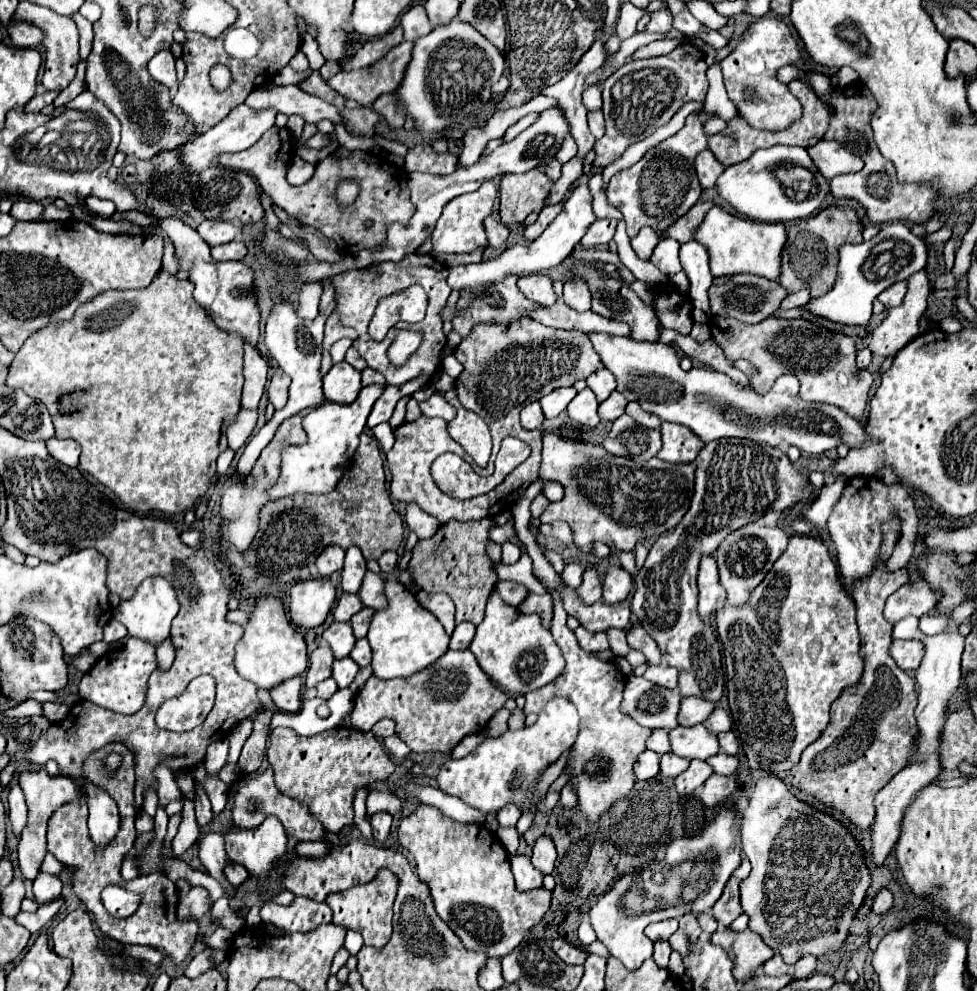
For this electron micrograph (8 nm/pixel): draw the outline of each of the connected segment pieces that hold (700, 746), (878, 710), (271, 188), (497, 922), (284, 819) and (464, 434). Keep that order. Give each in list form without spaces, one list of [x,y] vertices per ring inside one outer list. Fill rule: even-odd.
[[[704,725],[676,727],[670,731],[672,753],[684,759],[708,759],[718,753],[718,737]]]
[[[880,559],[880,567],[874,567],[870,575],[854,583],[862,657],[866,661],[862,681],[854,693],[844,693],[832,705],[830,723],[822,739],[802,753],[798,767],[792,771],[792,785],[816,797],[830,811],[838,811],[860,831],[870,829],[874,819],[874,795],[910,763],[916,751],[916,737],[920,735],[914,719],[918,705],[914,679],[896,667],[888,655],[894,625],[888,623],[882,613],[886,599],[902,585],[908,585],[910,575],[906,567],[888,571],[882,561],[884,559]]]
[[[272,127],[266,131],[250,149],[240,153],[222,153],[218,163],[232,171],[244,171],[258,179],[262,191],[272,199],[274,205],[282,207],[288,215],[296,217],[300,223],[316,227],[328,239],[334,239],[340,251],[356,253],[362,249],[372,249],[386,239],[386,227],[394,221],[408,223],[416,211],[416,205],[410,201],[408,173],[396,165],[390,165],[382,155],[370,151],[348,151],[338,147],[334,153],[324,157],[314,177],[304,185],[290,185],[286,181],[286,169],[296,153],[296,143],[292,133],[286,127]],[[342,179],[352,179],[358,183],[360,193],[356,201],[348,207],[342,207],[336,199],[336,189]],[[370,219],[372,227],[364,227],[364,221]]]
[[[418,805],[416,811],[402,819],[398,829],[398,839],[404,849],[408,849],[416,859],[416,875],[422,883],[428,883],[430,895],[434,899],[434,909],[448,923],[448,927],[460,937],[464,947],[472,951],[482,951],[488,957],[502,959],[508,955],[520,941],[522,933],[532,929],[548,911],[552,893],[544,887],[520,893],[514,887],[514,877],[510,871],[510,857],[496,839],[486,839],[484,829],[478,825],[462,825],[446,817],[440,809],[430,805]]]
[[[268,765],[264,771],[258,771],[256,775],[242,775],[236,779],[236,791],[232,795],[232,827],[236,829],[256,829],[264,823],[264,815],[266,817],[276,817],[284,829],[286,829],[286,837],[288,837],[288,847],[292,849],[296,843],[302,843],[302,841],[326,841],[326,831],[322,827],[322,823],[308,811],[308,807],[302,807],[296,799],[290,799],[290,797],[284,797],[276,785],[274,785],[274,771],[272,767]],[[250,801],[260,801],[260,811],[256,811],[254,815],[248,813],[248,805]]]
[[[450,389],[444,393],[446,403],[450,403],[456,409],[456,417],[448,421],[448,433],[456,443],[464,447],[464,451],[480,465],[486,467],[492,451],[492,441],[490,441],[490,431],[484,419],[472,411],[464,411],[460,407],[460,401],[456,399],[456,391]]]

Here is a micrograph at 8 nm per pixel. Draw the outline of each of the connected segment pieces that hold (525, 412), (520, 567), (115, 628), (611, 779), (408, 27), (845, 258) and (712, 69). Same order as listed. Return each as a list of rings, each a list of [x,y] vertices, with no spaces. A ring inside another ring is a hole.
[[[538,401],[528,403],[528,405],[520,411],[520,423],[522,423],[524,429],[538,429],[542,421],[544,421],[544,415],[542,415],[542,407],[540,407]]]
[[[509,540],[515,544],[522,551],[522,557],[516,565],[504,565],[504,563],[494,563],[494,571],[496,571],[496,577],[498,581],[518,581],[522,585],[526,585],[532,593],[546,593],[546,589],[542,587],[542,583],[532,575],[532,559],[528,557],[528,551],[526,547],[522,545],[519,540]]]
[[[110,619],[104,627],[104,643],[112,643],[112,641],[120,641],[124,639],[128,633],[126,633],[126,627],[116,621],[116,619]]]
[[[552,591],[554,597],[554,621],[552,621],[552,637],[562,649],[562,655],[566,657],[564,671],[546,687],[540,687],[536,691],[528,691],[524,713],[538,713],[540,707],[552,695],[564,695],[568,697],[578,713],[580,713],[580,735],[570,751],[568,759],[568,775],[570,785],[578,791],[578,807],[586,815],[588,821],[598,821],[604,811],[608,811],[618,799],[624,799],[630,789],[636,783],[632,765],[636,761],[636,755],[640,755],[646,749],[646,739],[650,737],[650,729],[644,729],[640,725],[632,725],[632,719],[626,715],[620,715],[620,703],[622,703],[622,691],[624,691],[624,675],[618,673],[616,665],[612,661],[602,661],[592,653],[586,653],[580,649],[576,635],[566,627],[564,607],[560,603],[560,597]],[[590,761],[598,761],[598,765],[588,765]]]
[[[414,5],[412,9],[404,11],[400,17],[400,25],[404,29],[404,39],[406,41],[416,41],[432,31],[432,25],[428,21],[426,9],[422,5]]]
[[[892,221],[884,223],[880,233],[870,241],[844,243],[838,251],[838,257],[840,261],[834,287],[826,295],[810,299],[804,309],[832,323],[866,325],[872,315],[872,301],[896,281],[904,281],[912,273],[924,269],[928,261],[928,249],[926,243],[916,237],[906,223]]]
[[[718,63],[712,64],[706,71],[706,77],[709,88],[708,97],[706,97],[706,103],[704,103],[704,111],[708,115],[718,115],[724,121],[730,121],[732,117],[738,115],[738,109],[734,107],[734,103],[726,95],[720,65]]]

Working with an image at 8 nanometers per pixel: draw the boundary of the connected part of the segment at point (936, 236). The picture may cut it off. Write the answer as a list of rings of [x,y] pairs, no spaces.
[[[943,226],[940,230],[931,233],[926,238],[926,243],[937,244],[945,243],[952,236],[952,229],[948,226]]]

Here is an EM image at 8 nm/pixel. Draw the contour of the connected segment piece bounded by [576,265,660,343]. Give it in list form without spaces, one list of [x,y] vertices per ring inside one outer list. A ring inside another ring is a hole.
[[[578,265],[576,269],[576,277],[588,281],[588,287],[592,291],[592,311],[608,317],[608,319],[616,319],[616,321],[624,321],[630,327],[630,339],[634,341],[648,341],[648,343],[656,343],[660,337],[660,321],[658,315],[652,307],[648,307],[646,303],[642,303],[638,299],[638,295],[620,279],[608,277],[604,275],[600,269],[592,267],[592,265]]]

